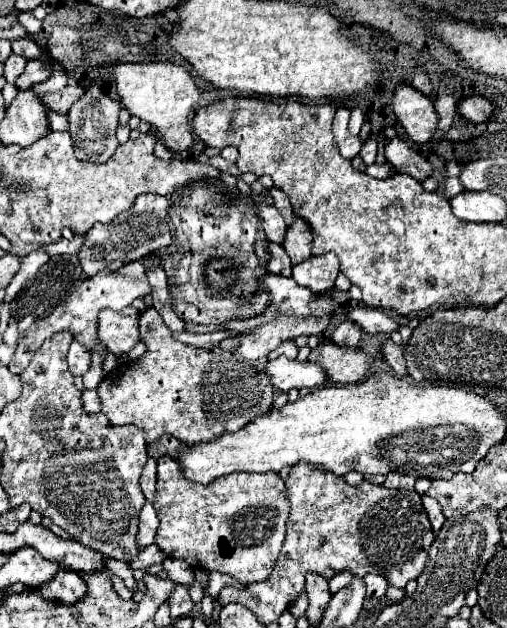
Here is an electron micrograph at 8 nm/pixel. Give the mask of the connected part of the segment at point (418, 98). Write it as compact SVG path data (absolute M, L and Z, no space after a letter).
M397 83L393 91L393 113L415 143L427 143L435 135L437 113L433 101L407 83Z

